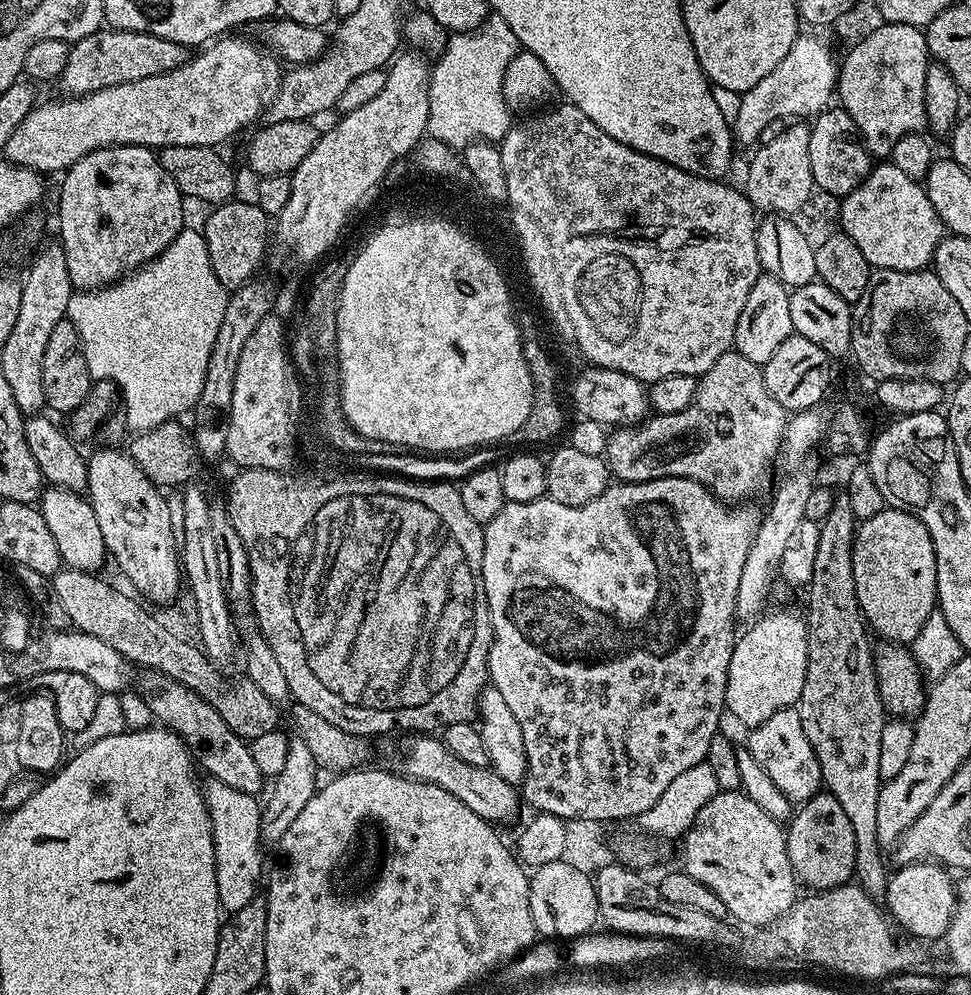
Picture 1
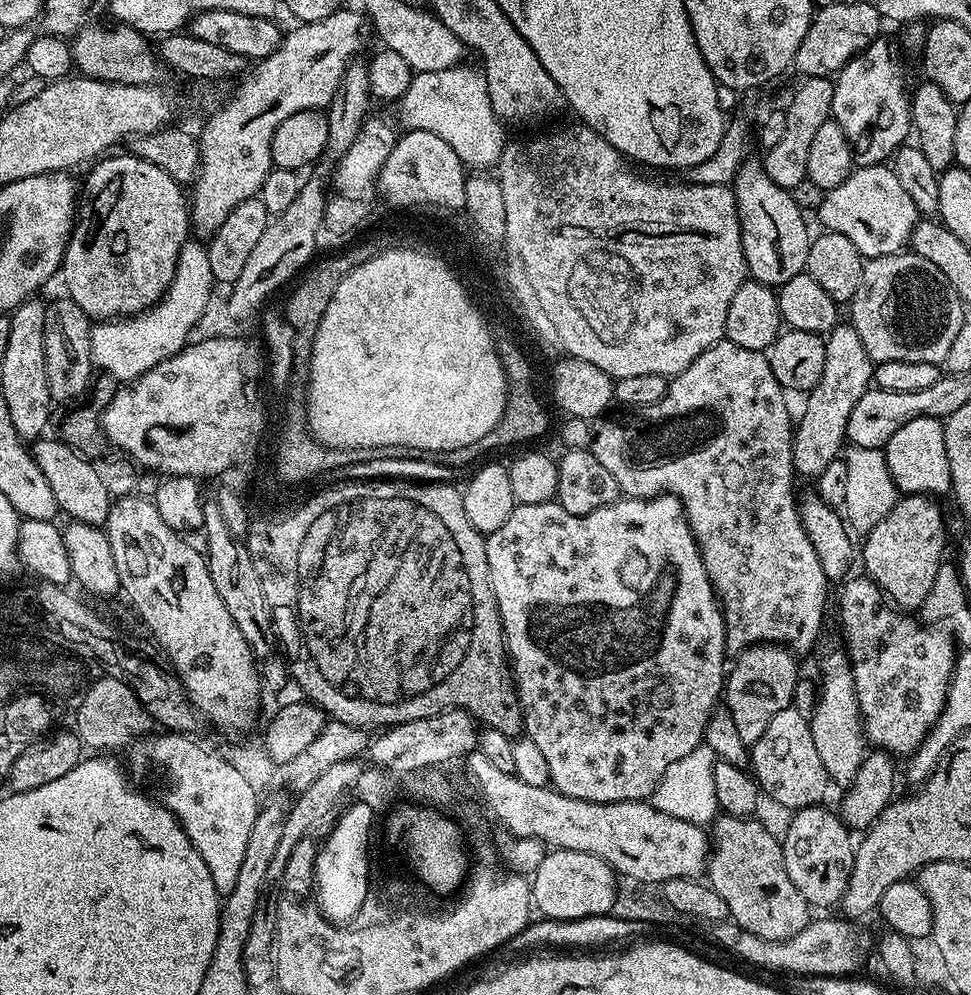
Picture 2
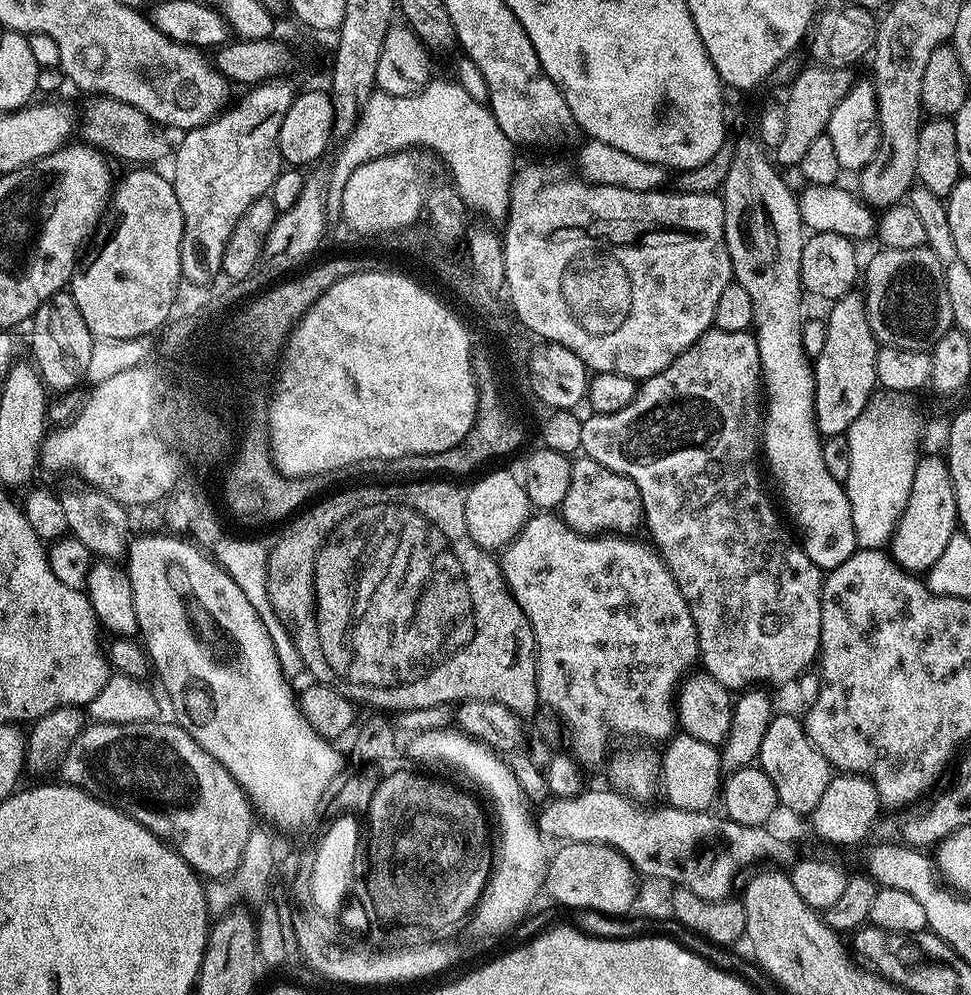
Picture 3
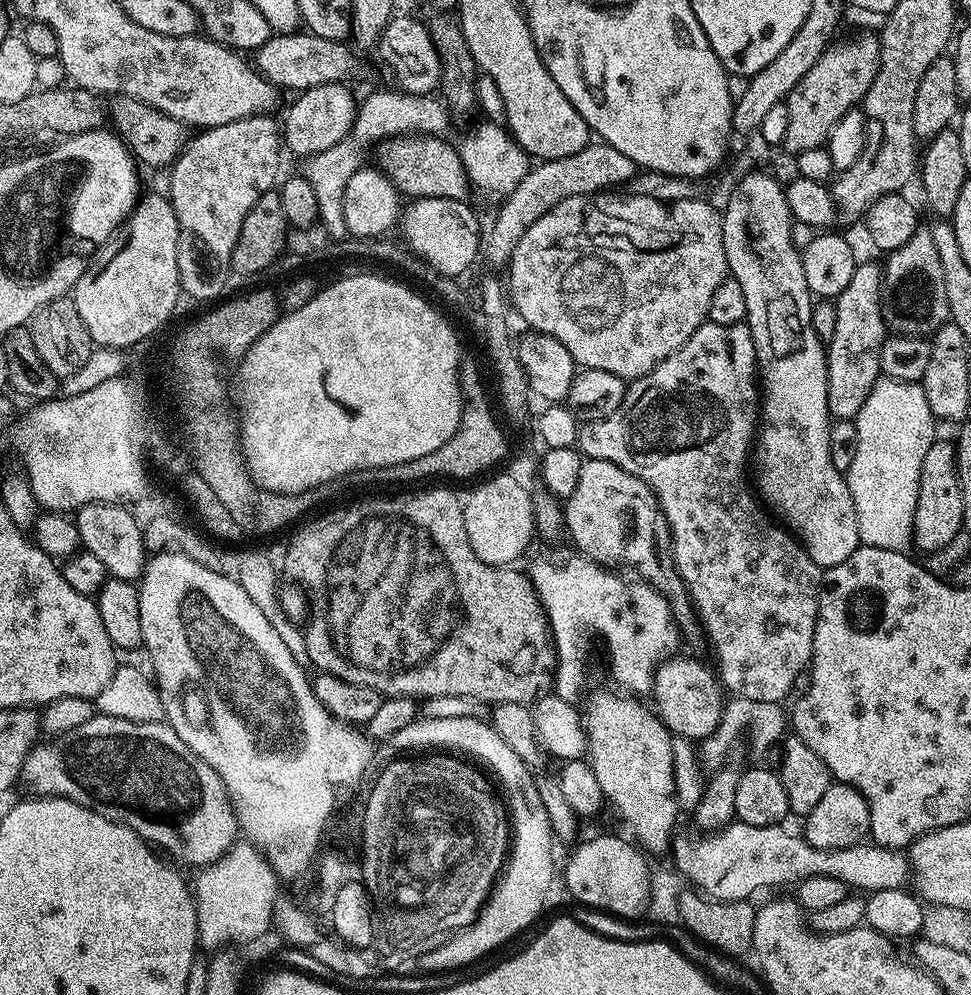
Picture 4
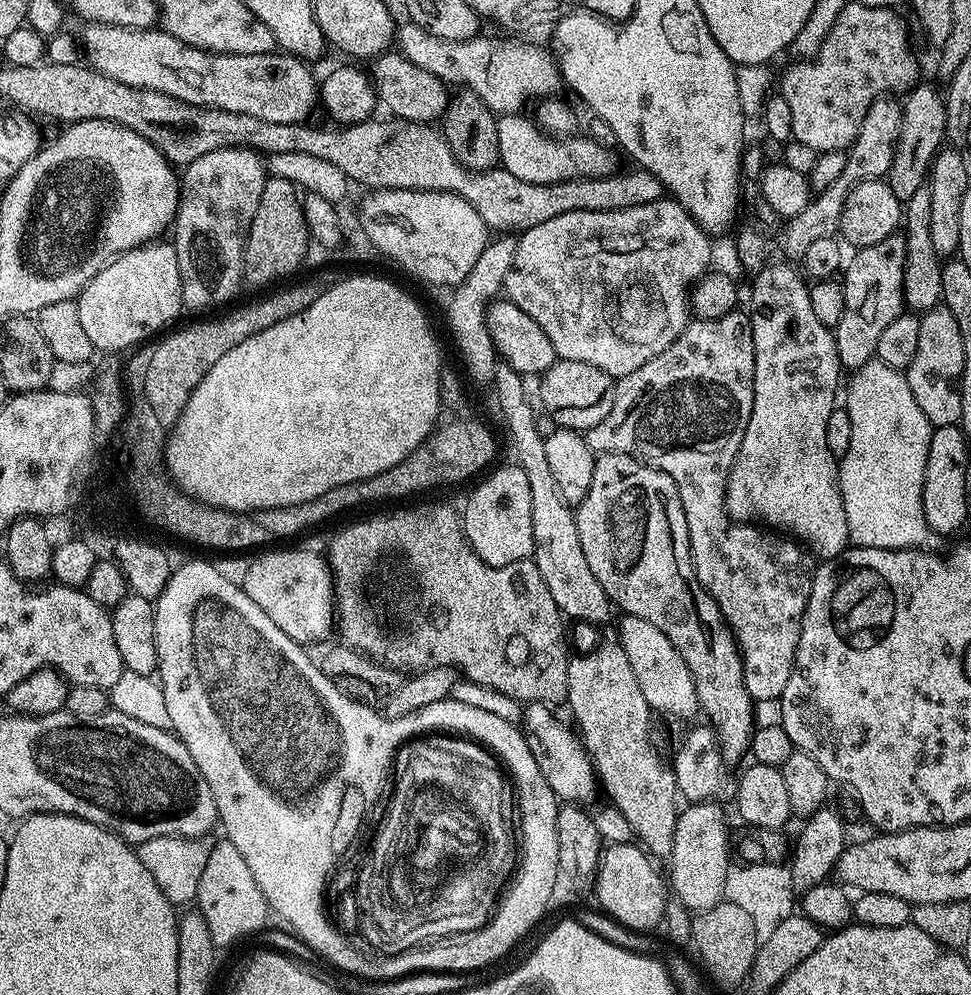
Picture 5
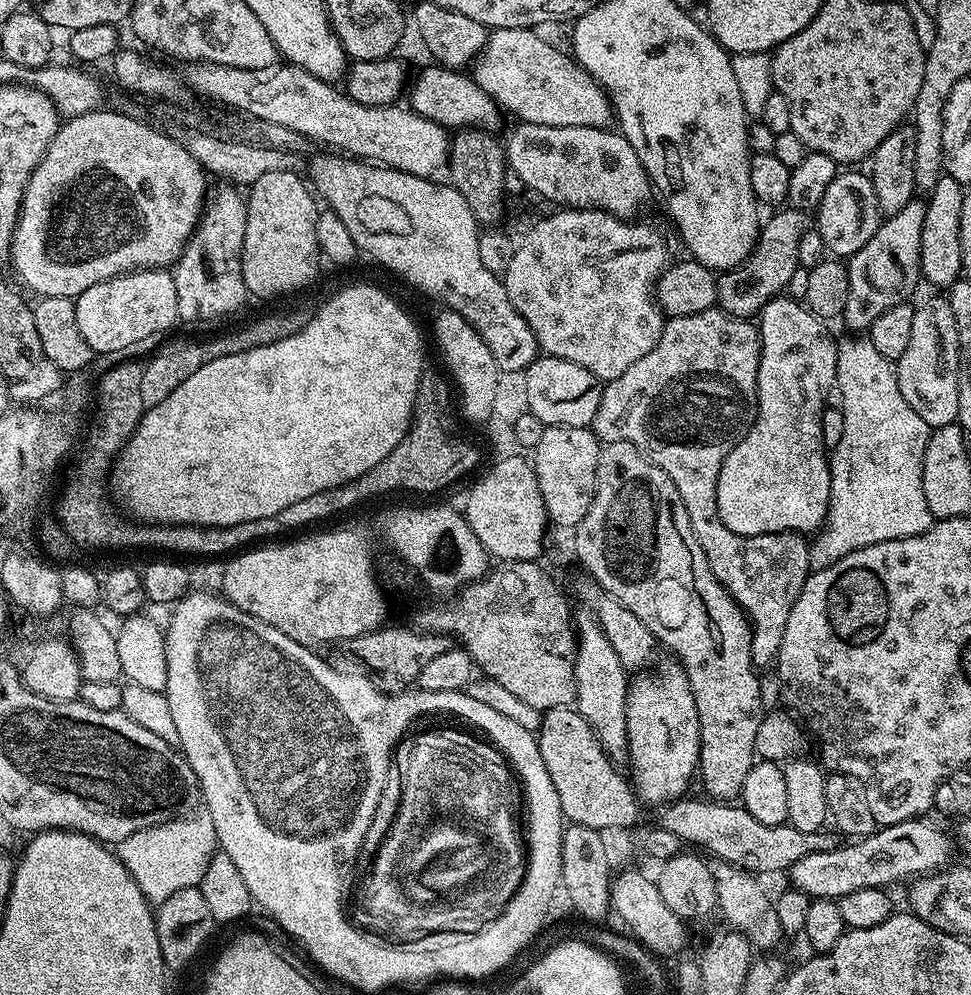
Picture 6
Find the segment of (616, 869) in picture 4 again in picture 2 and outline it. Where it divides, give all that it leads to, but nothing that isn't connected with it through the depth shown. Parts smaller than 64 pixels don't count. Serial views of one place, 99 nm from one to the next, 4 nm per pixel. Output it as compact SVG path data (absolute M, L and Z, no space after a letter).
M564 849L547 851L530 882L535 911L549 920L574 920L611 913L618 895L616 880L616 869L594 854Z

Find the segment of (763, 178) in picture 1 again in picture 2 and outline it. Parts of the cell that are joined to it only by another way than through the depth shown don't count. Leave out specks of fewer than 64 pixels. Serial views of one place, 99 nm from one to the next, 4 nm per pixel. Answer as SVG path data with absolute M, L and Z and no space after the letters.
M827 75L807 77L799 81L796 93L788 100L783 109L786 114L786 130L782 139L774 146L766 149L762 156L762 163L770 182L791 190L808 178L806 174L806 161L810 154L810 146L816 132L822 127L822 122L829 120L834 102L835 83Z

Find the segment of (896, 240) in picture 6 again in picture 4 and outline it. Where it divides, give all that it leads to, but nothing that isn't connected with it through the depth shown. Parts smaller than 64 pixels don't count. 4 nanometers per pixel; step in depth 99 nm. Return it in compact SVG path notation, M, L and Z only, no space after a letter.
M864 262L857 263L854 270L854 278L850 278L850 286L846 286L846 290L842 290L842 294L835 297L834 303L836 306L836 321L834 322L834 338L827 341L826 351L828 353L828 414L829 417L837 420L851 420L857 414L858 410L862 410L862 402L866 402L866 394L870 394L870 390L874 386L874 382L879 380L882 373L880 371L880 348L883 346L886 339L886 329L884 327L884 319L880 313L880 278L882 275L882 268L877 264L864 264Z

